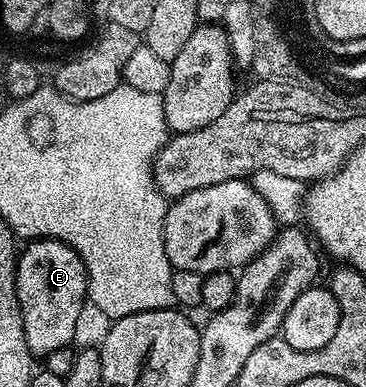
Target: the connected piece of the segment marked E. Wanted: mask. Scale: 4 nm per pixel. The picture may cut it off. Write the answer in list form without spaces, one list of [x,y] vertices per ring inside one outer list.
[[[33,240],[23,245],[16,261],[16,297],[20,303],[20,312],[24,316],[26,346],[33,357],[47,358],[54,350],[69,347],[76,336],[76,327],[80,324],[80,315],[88,300],[88,275],[82,258],[70,246],[60,240]]]

